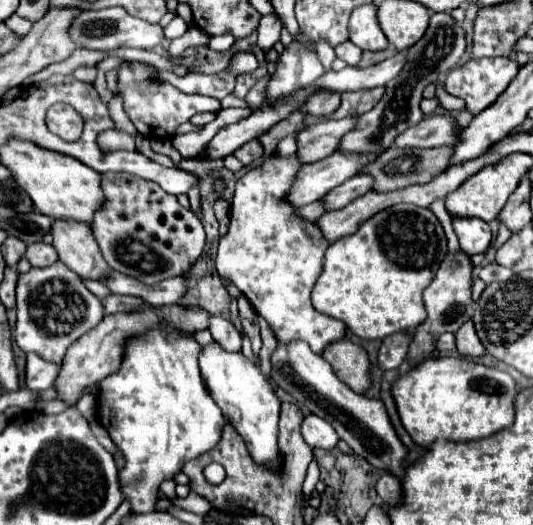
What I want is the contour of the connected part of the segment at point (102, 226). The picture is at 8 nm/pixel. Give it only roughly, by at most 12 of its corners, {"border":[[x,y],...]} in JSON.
{"border":[[104,172],[90,224],[112,270],[156,284],[200,258],[202,222],[156,182]]}

